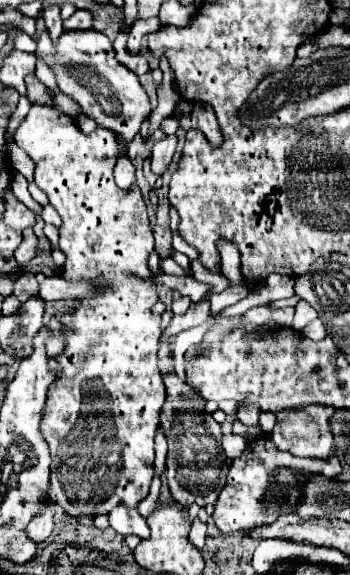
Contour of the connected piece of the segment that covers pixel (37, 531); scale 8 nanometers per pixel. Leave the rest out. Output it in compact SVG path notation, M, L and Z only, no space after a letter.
M48 499L48 501L44 501L44 505L42 505L42 515L38 515L34 521L30 521L30 525L26 527L26 535L28 535L28 539L30 541L34 541L34 543L44 543L44 541L48 541L48 537L52 535L54 529L53 522L54 515L54 503Z

